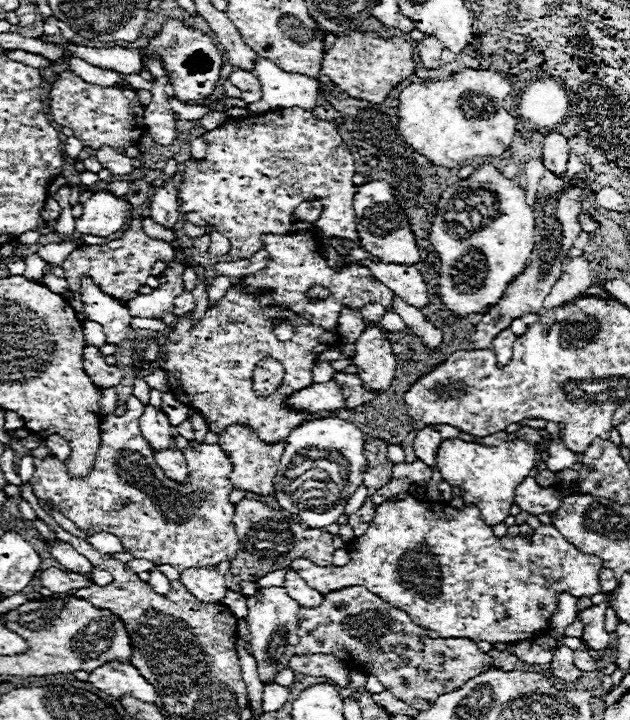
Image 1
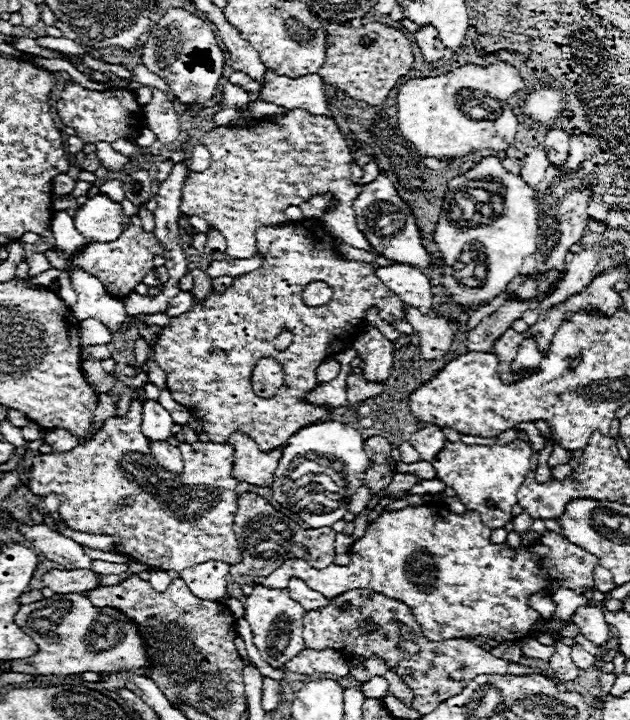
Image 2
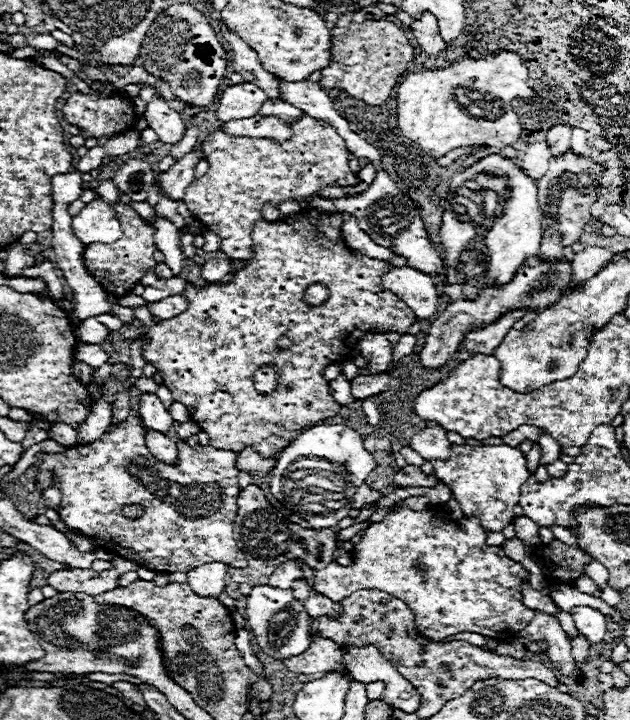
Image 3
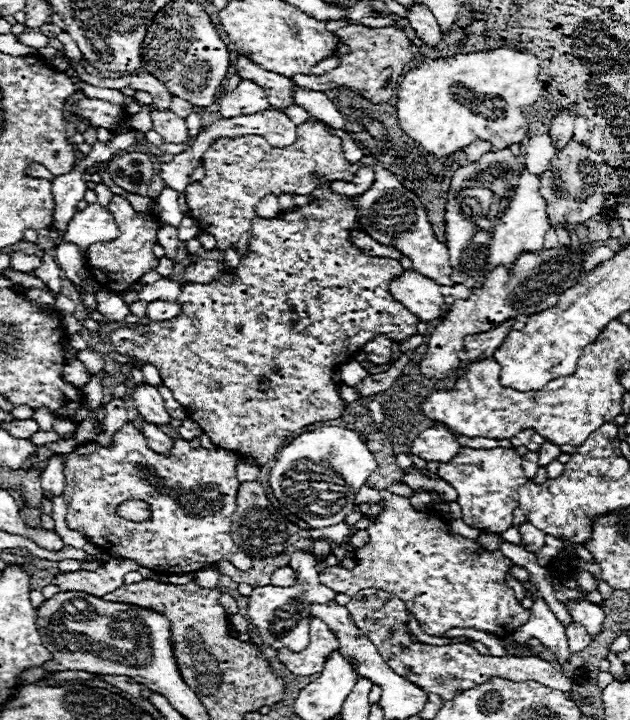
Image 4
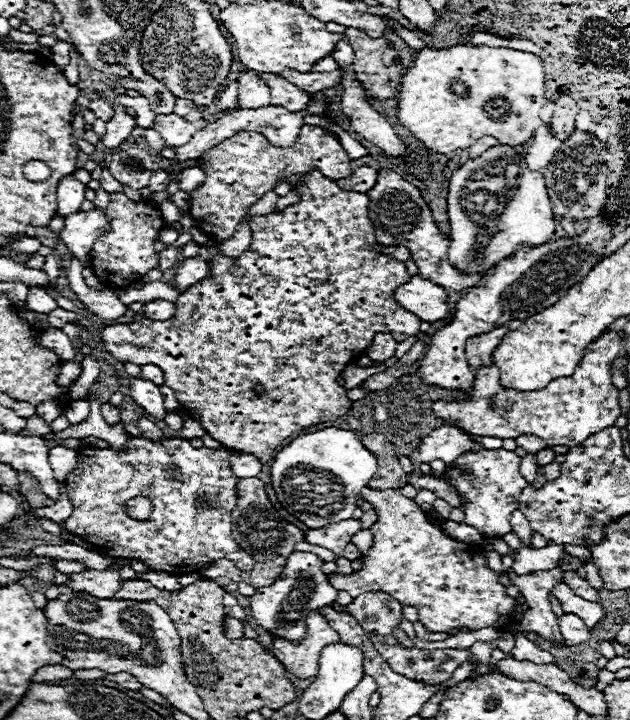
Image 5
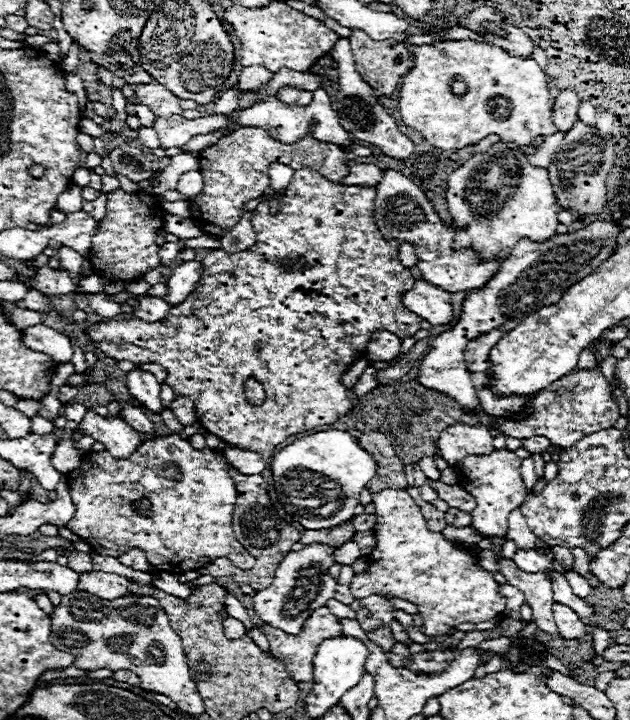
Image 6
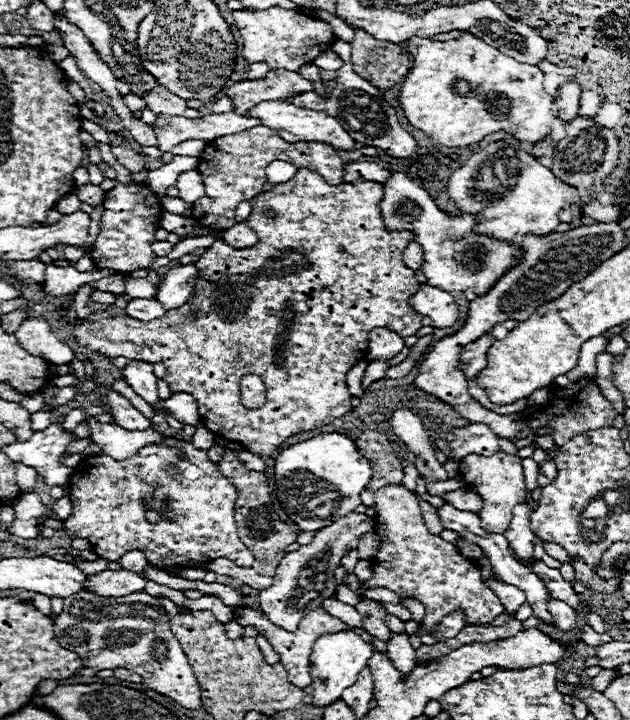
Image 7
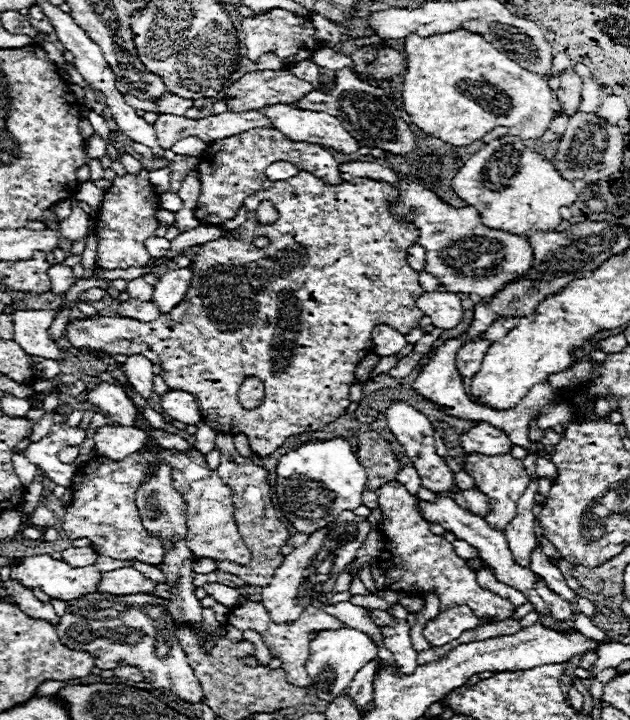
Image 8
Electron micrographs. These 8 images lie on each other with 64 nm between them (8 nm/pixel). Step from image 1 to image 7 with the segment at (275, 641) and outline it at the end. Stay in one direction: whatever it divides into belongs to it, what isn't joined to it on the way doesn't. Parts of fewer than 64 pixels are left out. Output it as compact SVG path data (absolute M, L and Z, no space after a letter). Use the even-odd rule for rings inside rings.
M348 512L346 516L342 516L342 520L336 520L334 524L318 530L310 544L304 544L298 550L288 552L284 556L284 560L280 562L280 566L276 568L272 586L260 590L260 594L258 594L258 606L264 612L264 616L272 624L276 624L288 632L294 632L306 614L306 592L314 592L320 598L332 596L332 592L334 592L332 572L338 566L342 566L344 552L358 548L360 536L370 530L374 530L374 518L370 518L366 514Z

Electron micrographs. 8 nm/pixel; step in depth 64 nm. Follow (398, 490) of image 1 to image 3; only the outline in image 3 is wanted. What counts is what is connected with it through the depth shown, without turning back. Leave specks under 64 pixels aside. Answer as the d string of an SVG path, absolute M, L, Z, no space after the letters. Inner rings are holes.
M406 466L402 468L396 476L394 476L394 484L400 486L400 488L418 488L418 486L436 486L436 484L442 484L434 474L424 474L418 466Z

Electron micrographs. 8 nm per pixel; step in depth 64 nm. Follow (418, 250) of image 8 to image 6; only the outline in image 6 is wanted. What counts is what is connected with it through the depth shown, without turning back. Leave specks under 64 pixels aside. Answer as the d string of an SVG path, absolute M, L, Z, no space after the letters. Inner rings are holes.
M404 242L404 246L400 246L400 260L402 260L402 264L404 264L406 268L412 268L412 266L418 264L418 256L416 256L412 244Z

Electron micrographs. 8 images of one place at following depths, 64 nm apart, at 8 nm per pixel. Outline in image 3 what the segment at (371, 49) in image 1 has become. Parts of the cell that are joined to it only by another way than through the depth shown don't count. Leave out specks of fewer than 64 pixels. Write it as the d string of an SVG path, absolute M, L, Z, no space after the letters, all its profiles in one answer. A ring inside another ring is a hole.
M364 20L362 24L348 24L332 30L332 60L322 70L322 88L340 88L350 96L364 100L370 106L384 104L398 78L408 70L408 62L414 60L414 48L410 46L406 32L386 20Z

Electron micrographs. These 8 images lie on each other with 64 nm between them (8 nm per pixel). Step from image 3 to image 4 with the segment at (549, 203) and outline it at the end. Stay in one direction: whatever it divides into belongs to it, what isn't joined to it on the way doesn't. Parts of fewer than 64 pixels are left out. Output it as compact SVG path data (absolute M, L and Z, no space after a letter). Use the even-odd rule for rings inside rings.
M570 140L564 148L560 148L550 162L550 170L540 176L540 194L548 204L548 218L552 226L576 226L586 222L594 214L600 214L604 206L604 174L606 164L600 152L592 152L576 140Z

